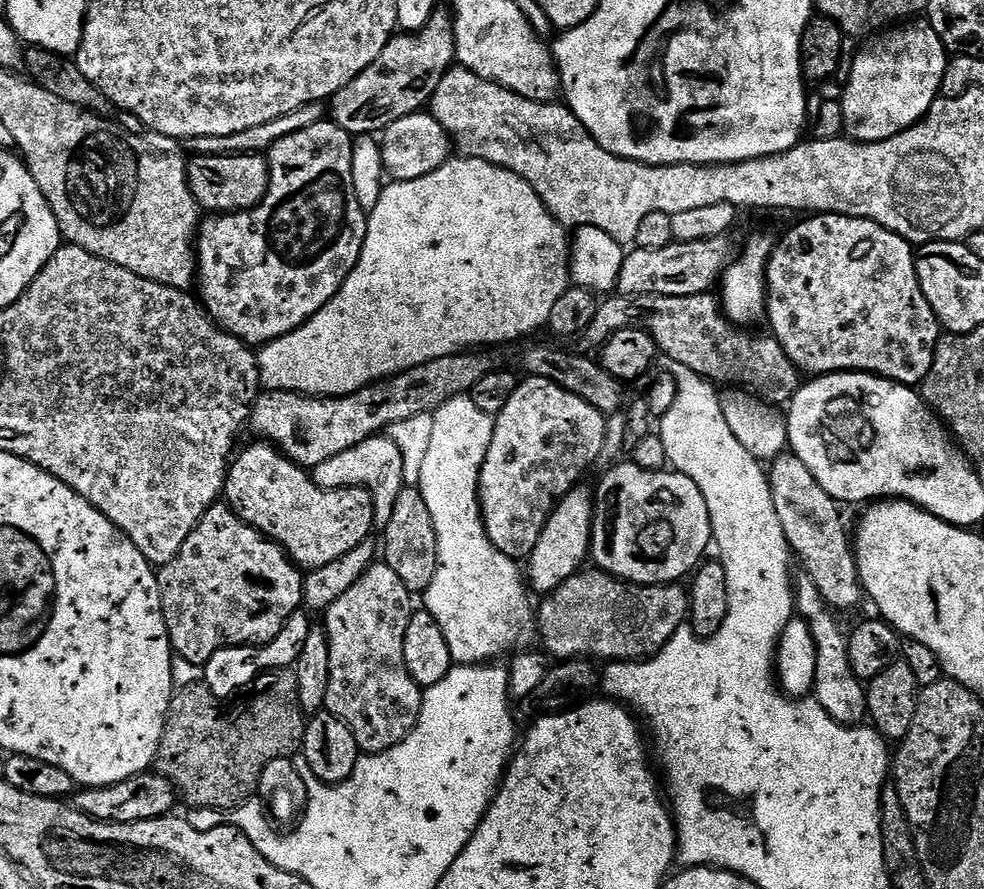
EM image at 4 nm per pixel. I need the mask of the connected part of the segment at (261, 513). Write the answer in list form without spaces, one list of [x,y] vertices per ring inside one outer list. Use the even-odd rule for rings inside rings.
[[[256,442],[260,444],[252,444],[244,453],[241,451],[239,455],[231,461],[228,478],[224,482],[224,491],[222,493],[223,499],[226,501],[229,508],[236,513],[237,516],[242,517],[247,524],[259,529],[265,536],[276,541],[289,557],[301,569],[311,570],[318,566],[326,566],[329,562],[338,562],[338,558],[342,558],[342,554],[346,554],[350,550],[354,550],[354,546],[365,543],[369,539],[368,536],[374,532],[374,525],[376,519],[374,518],[374,502],[372,501],[372,493],[364,486],[325,486],[323,483],[317,482],[305,469],[301,468],[295,460],[289,458],[275,443],[272,442]]]

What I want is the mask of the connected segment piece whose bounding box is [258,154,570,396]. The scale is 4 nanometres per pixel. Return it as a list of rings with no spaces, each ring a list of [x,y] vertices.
[[[463,154],[457,155],[455,158],[450,158],[442,166],[438,166],[438,170],[434,170],[430,174],[426,174],[422,178],[414,178],[413,180],[398,180],[395,182],[388,182],[383,185],[383,192],[378,204],[372,211],[368,212],[368,233],[364,239],[362,246],[362,254],[358,266],[354,266],[354,270],[346,278],[344,284],[339,285],[336,290],[336,297],[330,302],[319,305],[315,309],[316,312],[307,317],[304,323],[293,327],[285,336],[280,336],[277,340],[272,340],[264,349],[259,349],[258,363],[260,366],[260,382],[267,391],[270,392],[302,392],[305,396],[349,396],[358,390],[362,390],[368,384],[375,384],[378,380],[387,380],[388,377],[396,375],[397,372],[405,372],[411,368],[422,366],[431,360],[438,358],[446,358],[447,356],[455,356],[463,353],[471,344],[504,344],[507,340],[516,340],[519,336],[528,336],[531,332],[536,332],[541,327],[542,329],[547,325],[550,318],[550,310],[554,310],[554,302],[558,302],[558,298],[562,298],[562,294],[570,286],[570,232],[565,225],[561,224],[552,211],[548,209],[542,202],[542,198],[529,186],[523,178],[516,172],[511,172],[509,168],[503,168],[498,164],[491,164],[482,158],[474,158],[473,156],[465,156]]]

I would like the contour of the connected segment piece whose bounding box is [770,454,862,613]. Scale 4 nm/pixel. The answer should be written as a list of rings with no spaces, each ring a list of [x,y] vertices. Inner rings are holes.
[[[785,454],[771,461],[770,483],[774,506],[782,522],[782,530],[788,539],[788,546],[797,557],[804,559],[807,575],[818,586],[829,608],[841,613],[856,608],[862,600],[860,575],[856,569],[854,544],[850,532],[844,529],[844,512],[839,500],[830,498],[822,486],[806,470],[802,458]]]

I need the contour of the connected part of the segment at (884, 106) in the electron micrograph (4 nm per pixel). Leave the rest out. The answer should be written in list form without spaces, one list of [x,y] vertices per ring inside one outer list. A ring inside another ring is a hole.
[[[900,22],[895,26],[889,27],[887,30],[881,31],[879,34],[873,35],[871,38],[865,39],[864,44],[859,46],[858,51],[855,53],[853,60],[853,70],[850,72],[848,83],[844,85],[844,95],[842,97],[842,103],[844,106],[844,132],[853,140],[861,140],[863,144],[869,144],[870,142],[878,142],[879,140],[885,140],[890,138],[894,134],[899,132],[905,132],[906,129],[917,124],[919,120],[922,120],[925,114],[932,108],[933,102],[941,95],[944,87],[944,75],[948,69],[948,62],[950,59],[950,53],[944,46],[944,40],[932,29],[931,24],[927,22]]]

